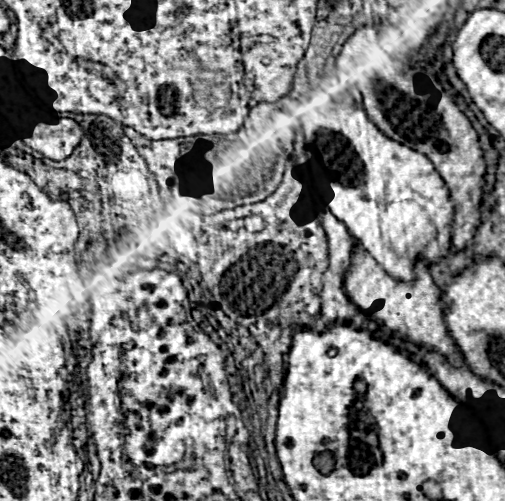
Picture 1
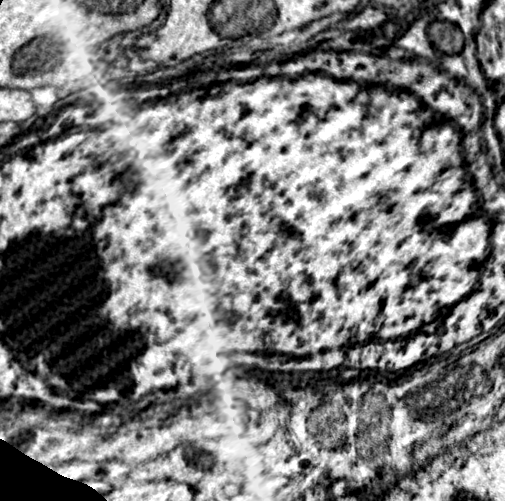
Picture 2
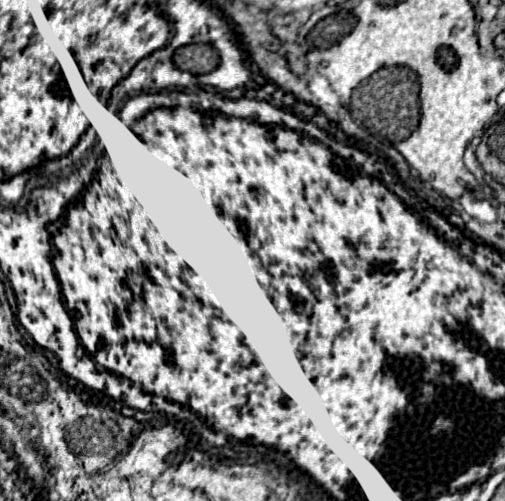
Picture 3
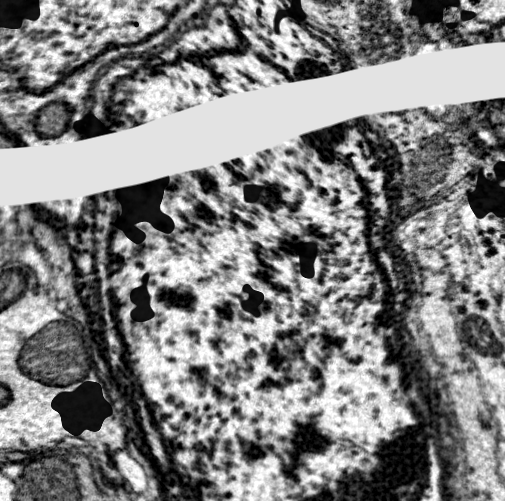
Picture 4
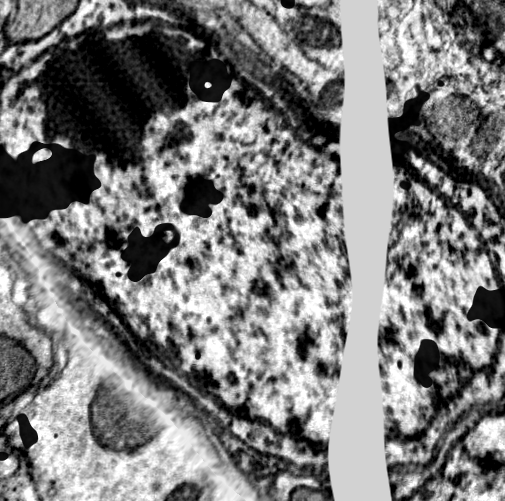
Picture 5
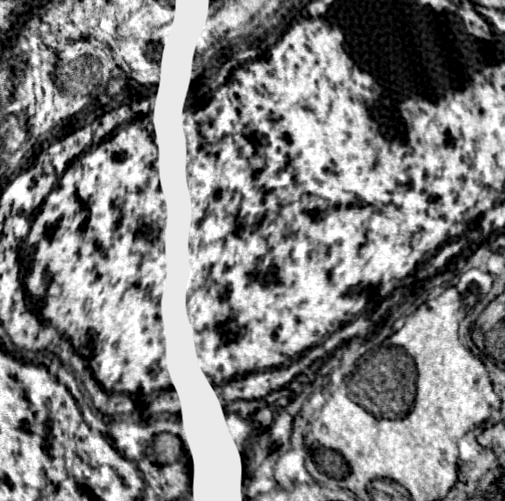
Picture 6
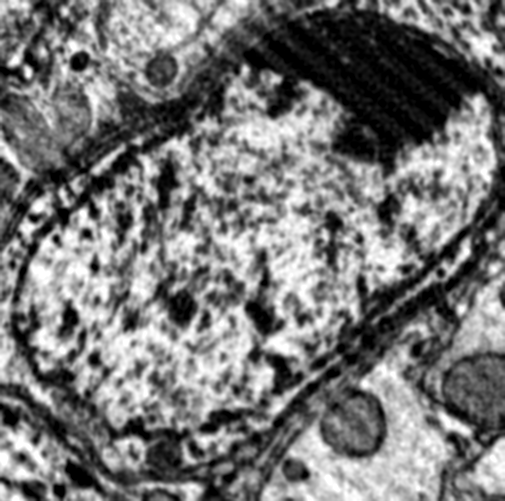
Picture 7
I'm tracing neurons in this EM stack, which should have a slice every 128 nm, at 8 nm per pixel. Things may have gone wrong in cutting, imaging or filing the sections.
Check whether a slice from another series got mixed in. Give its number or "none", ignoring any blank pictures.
1

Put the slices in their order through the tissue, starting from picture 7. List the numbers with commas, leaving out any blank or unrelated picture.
7, 2, 5, 6, 3, 4

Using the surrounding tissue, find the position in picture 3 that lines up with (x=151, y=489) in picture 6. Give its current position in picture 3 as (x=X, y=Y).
(x=176, y=13)

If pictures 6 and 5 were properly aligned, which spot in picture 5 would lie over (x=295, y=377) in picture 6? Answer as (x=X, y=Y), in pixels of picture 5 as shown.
(x=223, y=421)

